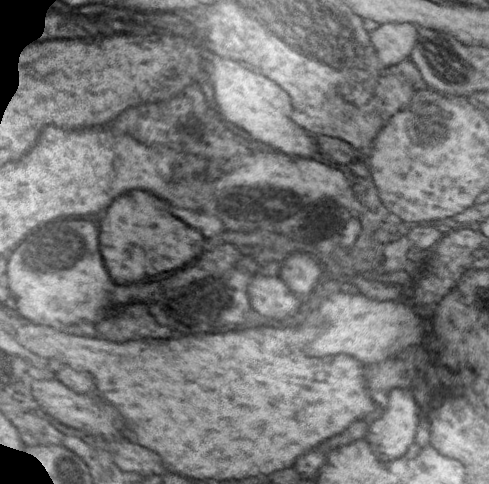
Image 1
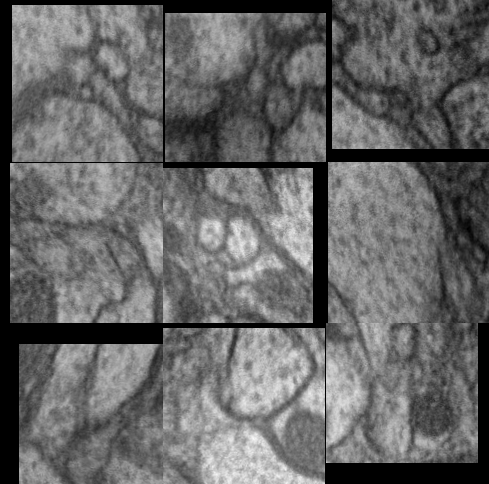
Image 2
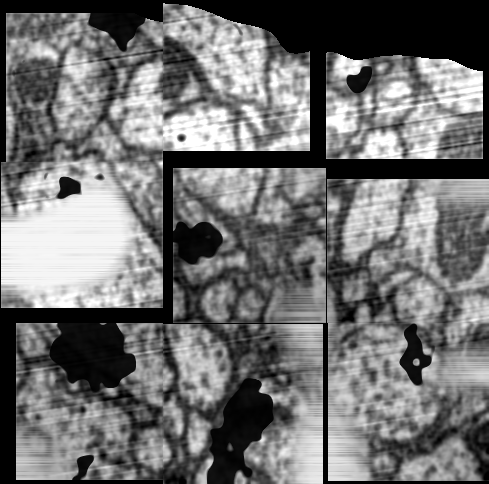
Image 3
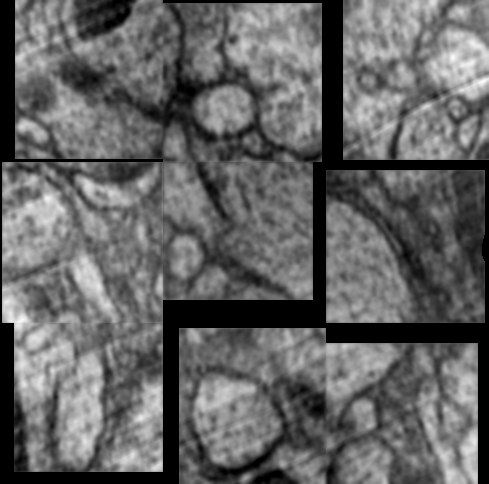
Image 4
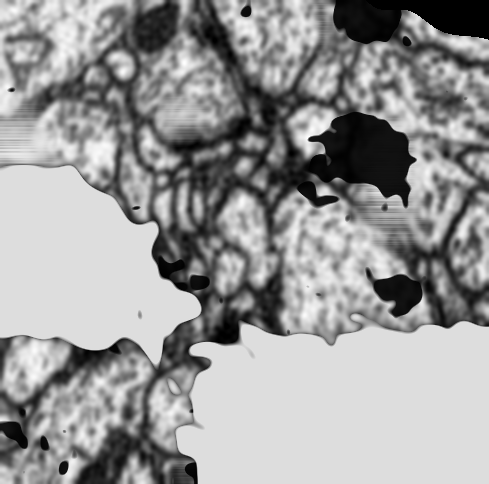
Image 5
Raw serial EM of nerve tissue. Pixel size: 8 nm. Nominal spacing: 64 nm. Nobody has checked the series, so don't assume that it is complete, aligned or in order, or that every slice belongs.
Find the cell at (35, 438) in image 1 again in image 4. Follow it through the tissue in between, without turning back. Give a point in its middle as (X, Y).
(455, 423)

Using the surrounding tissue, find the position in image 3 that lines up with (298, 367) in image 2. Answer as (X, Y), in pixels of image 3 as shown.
(165, 142)

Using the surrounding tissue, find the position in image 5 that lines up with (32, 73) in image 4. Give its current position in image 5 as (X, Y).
(158, 7)

